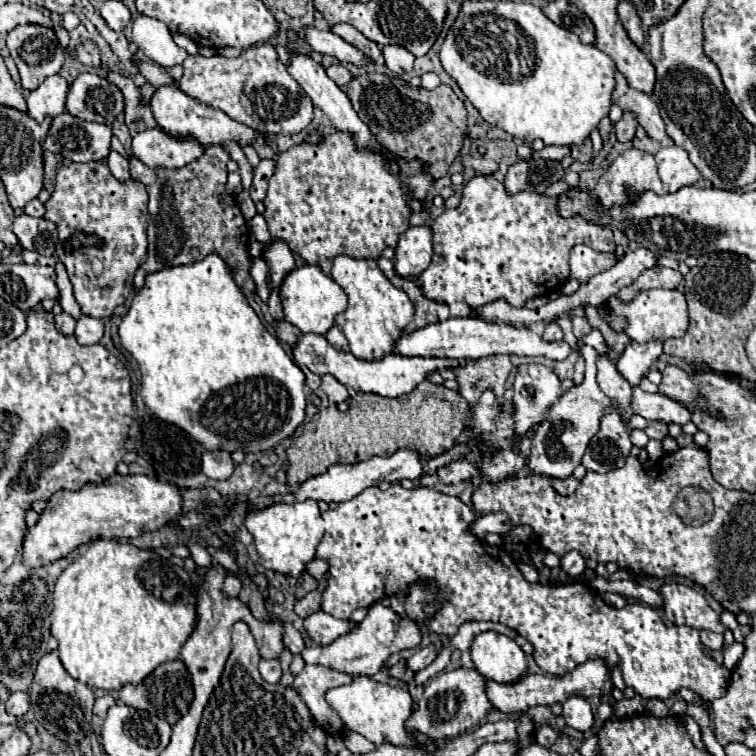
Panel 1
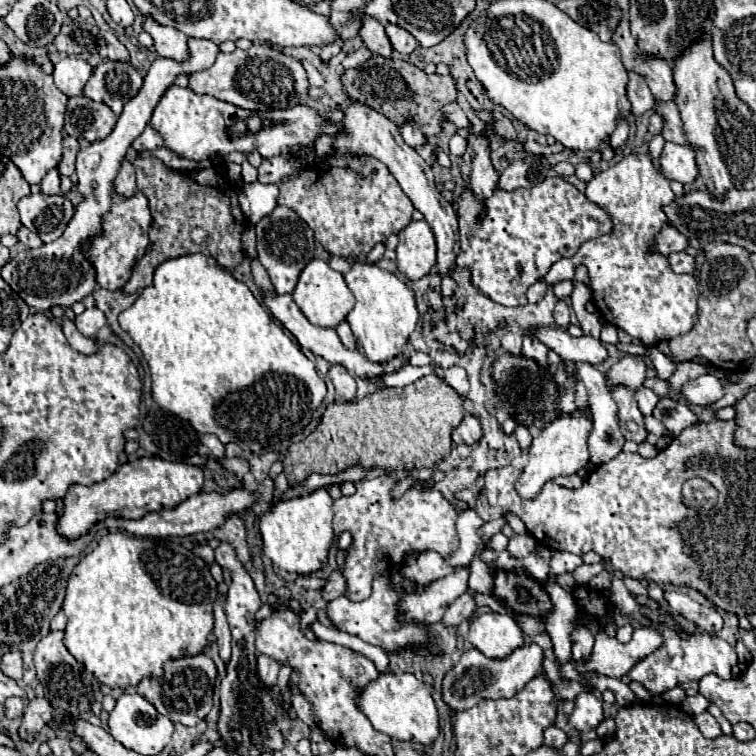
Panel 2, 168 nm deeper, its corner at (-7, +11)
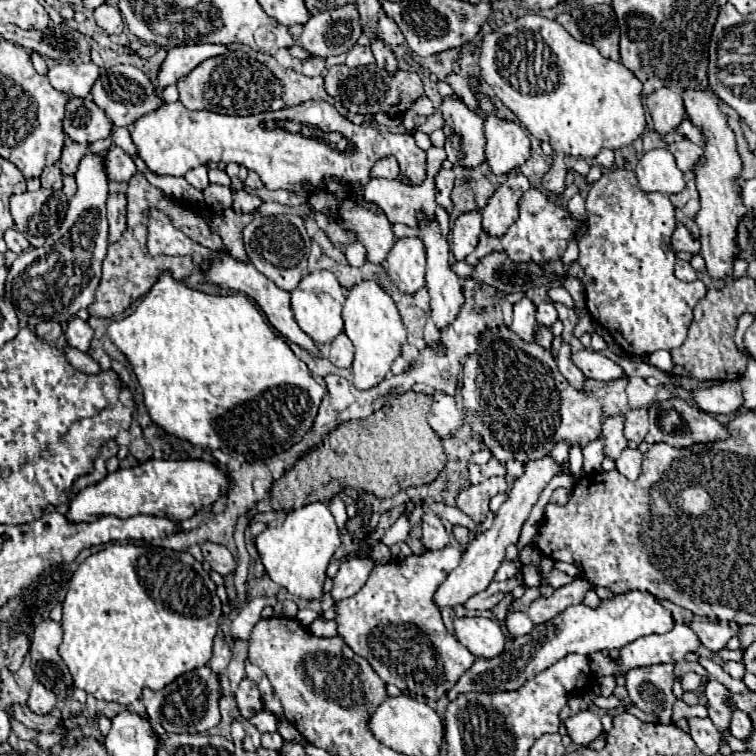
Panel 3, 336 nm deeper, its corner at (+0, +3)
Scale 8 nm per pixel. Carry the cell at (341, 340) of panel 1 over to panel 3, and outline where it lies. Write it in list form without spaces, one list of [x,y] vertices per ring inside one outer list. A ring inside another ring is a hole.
[[[344,332],[330,344],[328,360],[338,368],[350,368],[354,360],[354,346],[352,346],[352,340]]]

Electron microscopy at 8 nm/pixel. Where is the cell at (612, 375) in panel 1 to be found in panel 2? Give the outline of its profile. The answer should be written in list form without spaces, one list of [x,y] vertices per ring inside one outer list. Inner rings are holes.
[[[613,386],[613,400],[619,406],[619,424],[621,432],[627,440],[635,440],[637,444],[645,442],[647,430],[643,424],[643,414],[635,400],[635,390],[627,386]]]

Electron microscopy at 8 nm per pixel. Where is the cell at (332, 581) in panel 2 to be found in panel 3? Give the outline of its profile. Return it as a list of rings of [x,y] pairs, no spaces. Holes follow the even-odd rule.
[[[356,558],[350,562],[344,562],[338,570],[338,574],[334,576],[334,588],[332,588],[332,598],[344,600],[354,596],[362,584],[366,582],[370,568],[374,566],[374,562],[370,558]]]

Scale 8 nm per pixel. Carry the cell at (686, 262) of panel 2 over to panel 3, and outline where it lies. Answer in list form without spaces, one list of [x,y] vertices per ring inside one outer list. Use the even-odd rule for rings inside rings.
[[[676,260],[676,268],[674,268],[674,272],[676,272],[676,278],[686,280],[686,282],[692,282],[692,280],[698,278],[696,272],[694,272],[694,268],[690,266],[690,262],[684,262],[684,260]]]

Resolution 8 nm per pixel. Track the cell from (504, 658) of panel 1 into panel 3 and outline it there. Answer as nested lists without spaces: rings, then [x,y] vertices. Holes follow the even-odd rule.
[[[456,618],[454,636],[462,646],[466,646],[478,658],[494,658],[502,652],[506,636],[502,626],[490,618]]]

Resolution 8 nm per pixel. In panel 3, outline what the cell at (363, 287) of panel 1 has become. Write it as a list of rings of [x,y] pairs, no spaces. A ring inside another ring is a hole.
[[[364,280],[348,292],[342,316],[344,332],[356,348],[352,362],[354,386],[358,390],[368,390],[384,380],[384,376],[390,372],[392,362],[400,356],[400,348],[406,342],[406,328],[400,320],[394,300],[374,280]]]

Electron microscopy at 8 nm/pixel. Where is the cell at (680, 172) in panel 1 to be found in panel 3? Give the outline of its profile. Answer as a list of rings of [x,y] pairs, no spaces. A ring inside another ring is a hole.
[[[650,150],[646,152],[638,166],[634,168],[638,186],[644,192],[660,192],[660,194],[678,194],[684,190],[684,174],[678,170],[676,160],[670,150]]]

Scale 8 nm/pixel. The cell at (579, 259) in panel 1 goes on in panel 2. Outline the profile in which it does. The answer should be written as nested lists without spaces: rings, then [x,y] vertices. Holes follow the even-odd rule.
[[[627,154],[617,166],[607,168],[605,172],[599,172],[593,176],[593,180],[587,184],[585,196],[591,202],[601,204],[613,218],[613,232],[587,240],[575,256],[561,258],[553,268],[547,272],[545,282],[557,284],[561,280],[573,280],[573,272],[577,266],[585,266],[591,276],[591,290],[593,290],[593,302],[597,306],[597,312],[605,322],[623,328],[631,338],[639,338],[645,344],[659,344],[661,340],[669,340],[673,336],[685,334],[693,328],[697,320],[697,280],[691,274],[675,274],[669,268],[669,262],[665,256],[659,254],[647,254],[653,248],[655,234],[665,226],[665,214],[659,210],[663,204],[669,204],[675,194],[669,188],[669,180],[653,166],[649,154]]]

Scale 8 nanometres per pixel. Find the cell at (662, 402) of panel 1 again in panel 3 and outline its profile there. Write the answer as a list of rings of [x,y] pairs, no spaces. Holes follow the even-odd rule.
[[[728,380],[694,390],[694,402],[708,414],[734,414],[744,399],[739,380]]]

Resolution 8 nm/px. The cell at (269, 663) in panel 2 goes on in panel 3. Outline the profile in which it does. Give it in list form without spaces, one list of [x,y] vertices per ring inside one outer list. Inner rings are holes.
[[[244,678],[240,682],[240,688],[236,692],[236,702],[238,702],[240,716],[246,720],[250,720],[256,712],[262,710],[262,698],[260,698],[258,686],[248,678]]]

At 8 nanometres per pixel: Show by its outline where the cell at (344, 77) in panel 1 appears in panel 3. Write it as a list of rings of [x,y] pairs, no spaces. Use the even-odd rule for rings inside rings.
[[[354,46],[348,56],[346,56],[346,66],[356,68],[356,66],[368,66],[374,62],[374,54],[370,46]]]

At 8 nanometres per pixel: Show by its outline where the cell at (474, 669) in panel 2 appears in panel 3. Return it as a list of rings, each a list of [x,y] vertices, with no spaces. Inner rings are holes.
[[[630,590],[626,594],[616,594],[612,598],[600,600],[596,608],[586,606],[584,602],[568,606],[564,612],[556,614],[552,620],[544,624],[536,624],[530,634],[520,636],[518,640],[512,640],[506,644],[504,652],[496,658],[480,658],[476,660],[474,668],[466,672],[458,684],[448,692],[450,700],[456,700],[460,694],[466,692],[504,692],[520,688],[526,680],[534,678],[566,654],[584,654],[590,656],[594,652],[612,650],[612,648],[624,648],[626,644],[634,642],[640,636],[648,634],[664,634],[674,628],[674,618],[668,608],[660,604],[656,596],[650,592]]]

